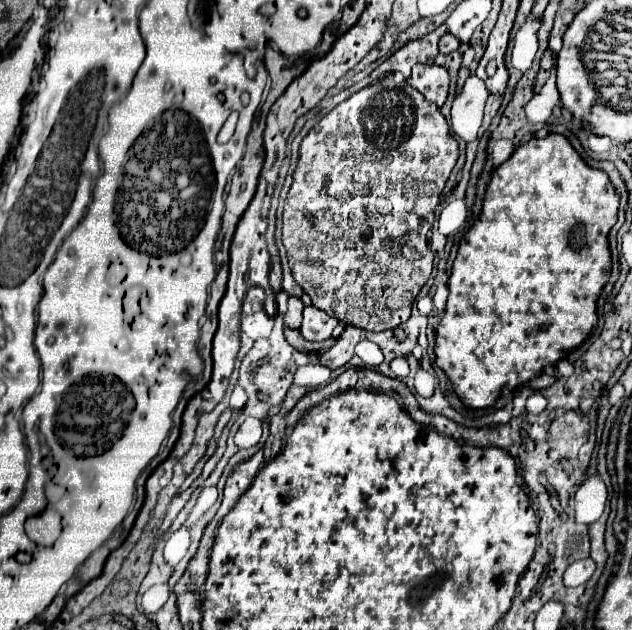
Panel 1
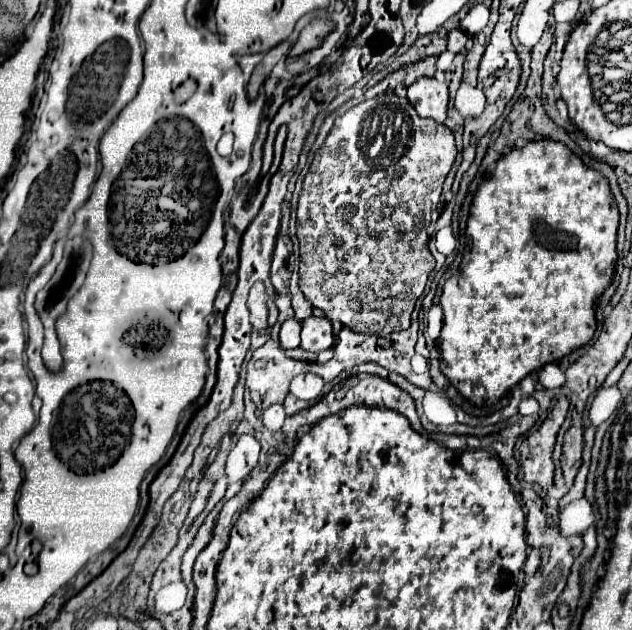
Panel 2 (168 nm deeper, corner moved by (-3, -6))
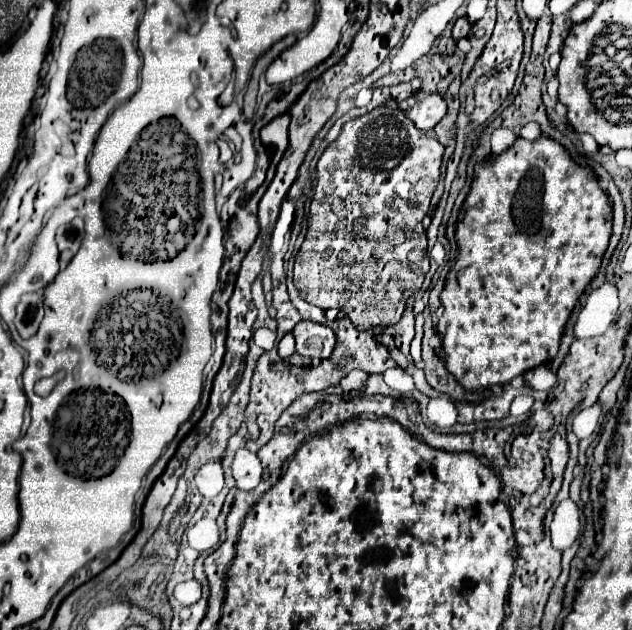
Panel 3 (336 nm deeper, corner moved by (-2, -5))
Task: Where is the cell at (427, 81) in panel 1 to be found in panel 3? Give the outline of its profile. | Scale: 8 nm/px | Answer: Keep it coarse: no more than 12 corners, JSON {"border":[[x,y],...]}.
{"border":[[417,91],[399,109],[431,131],[447,113],[437,93]]}

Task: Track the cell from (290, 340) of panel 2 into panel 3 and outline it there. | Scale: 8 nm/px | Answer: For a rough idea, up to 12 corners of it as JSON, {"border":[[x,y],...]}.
{"border":[[291,333],[279,341],[277,351],[281,359],[295,353]]}

